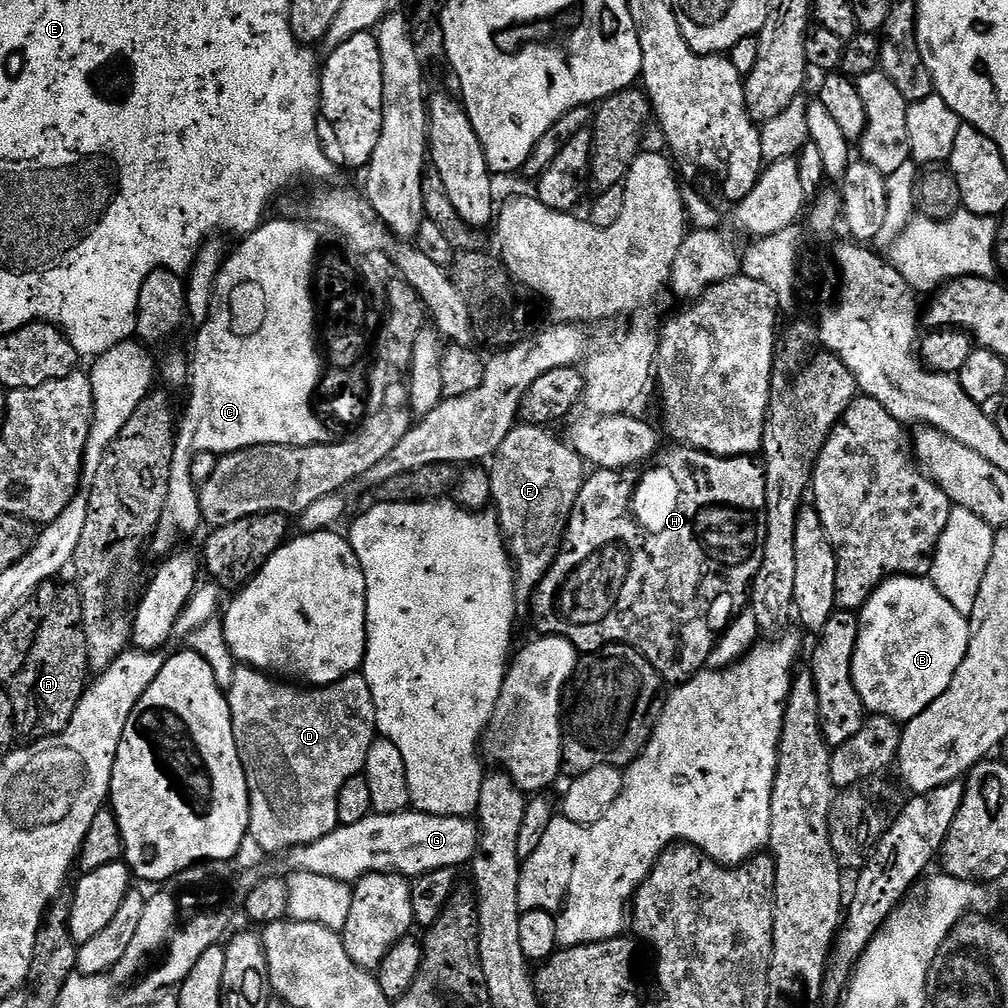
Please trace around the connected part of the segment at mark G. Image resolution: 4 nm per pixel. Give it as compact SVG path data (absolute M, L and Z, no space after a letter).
M405 810L398 814L369 814L354 825L339 825L326 838L289 849L286 864L292 872L322 874L347 884L372 872L396 872L405 878L424 876L436 869L467 865L478 851L478 824L463 816L431 816Z

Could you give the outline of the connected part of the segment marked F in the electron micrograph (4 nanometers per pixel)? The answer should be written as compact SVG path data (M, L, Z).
M521 423L512 428L510 434L506 434L502 446L498 446L490 460L491 503L494 505L494 515L500 522L500 534L504 537L508 555L512 557L516 574L516 599L520 602L531 601L536 587L556 561L560 544L564 541L564 531L568 528L568 519L574 510L574 502L578 502L578 494L586 479L585 461L563 439L555 440L548 432L547 427Z

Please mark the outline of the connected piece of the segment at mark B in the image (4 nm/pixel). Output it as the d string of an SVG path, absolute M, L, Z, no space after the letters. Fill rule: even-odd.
M923 576L888 577L873 590L868 601L864 603L863 608L859 609L858 619L860 629L858 630L858 642L856 643L854 658L852 659L852 677L865 709L873 716L885 716L897 722L907 722L914 719L918 714L922 714L922 710L929 708L948 689L954 674L958 674L958 666L962 666L962 658L966 658L968 639L970 638L970 630L968 629L969 617L964 616L958 610L954 610L954 606L950 606L950 602L935 588L931 579Z

